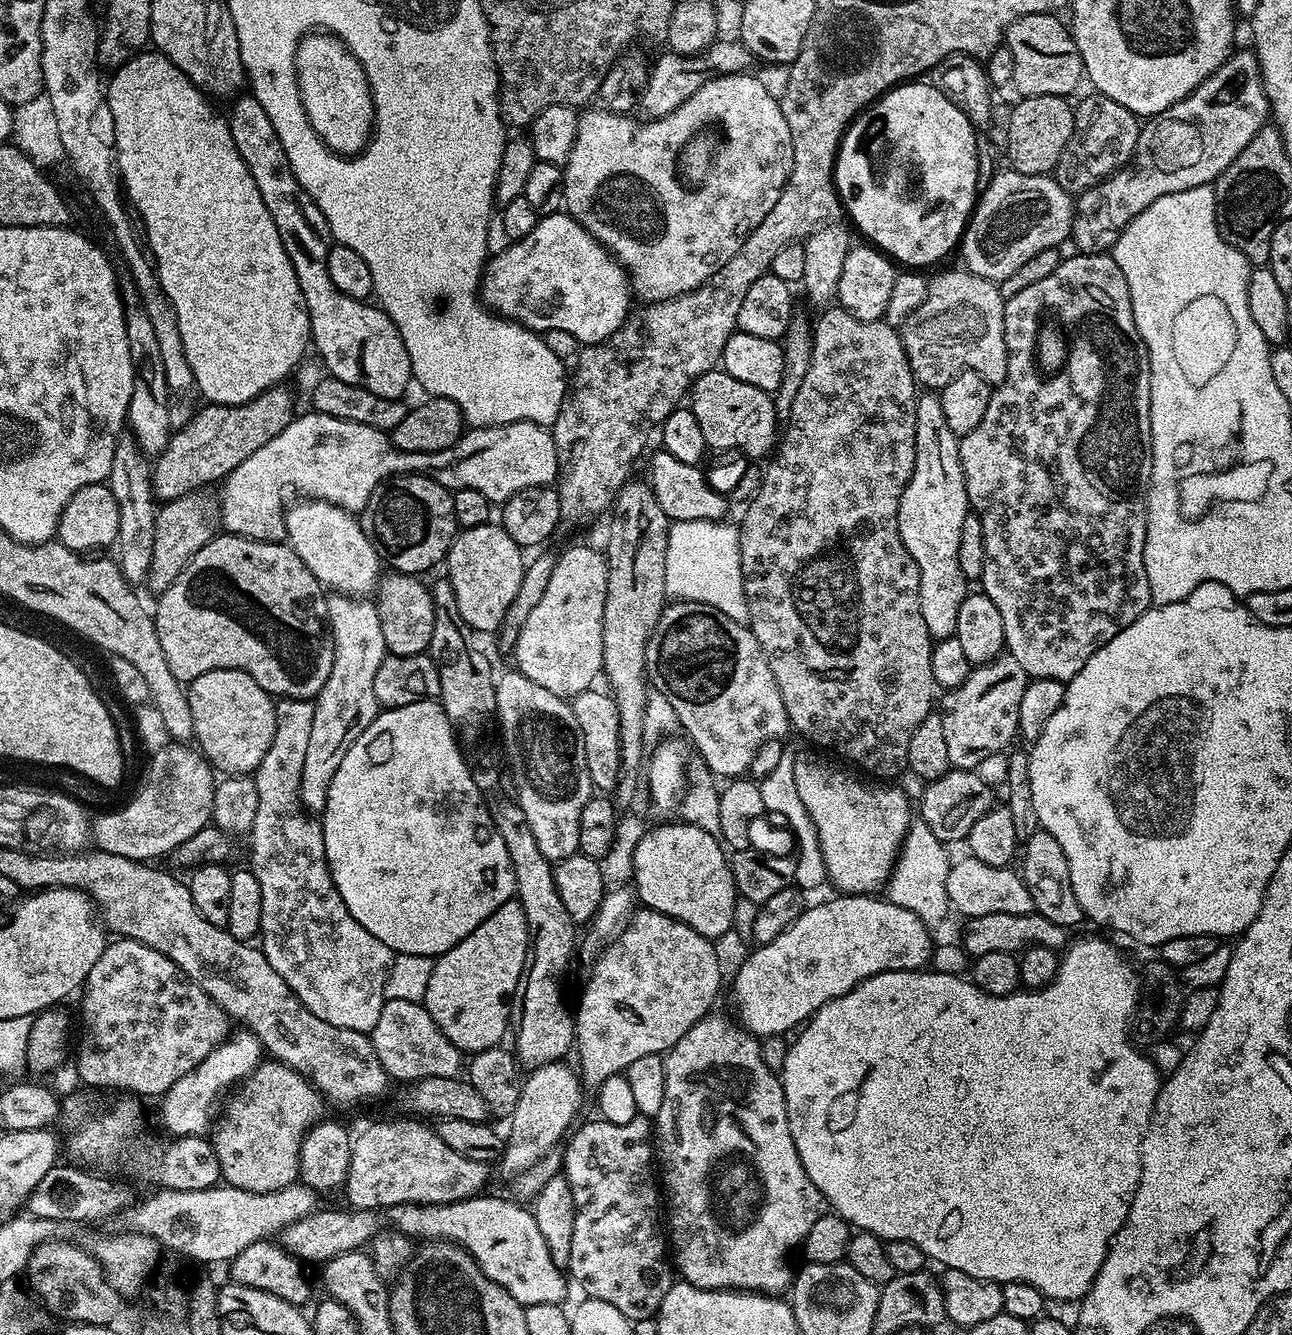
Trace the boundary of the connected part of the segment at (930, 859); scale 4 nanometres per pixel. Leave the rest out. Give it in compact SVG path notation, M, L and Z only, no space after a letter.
M912 822L908 825L908 833L900 846L900 856L892 868L892 875L886 885L886 898L892 904L910 910L910 914L918 914L922 922L929 926L940 924L944 915L950 912L948 895L946 894L946 878L950 867L945 841L937 838L923 822Z

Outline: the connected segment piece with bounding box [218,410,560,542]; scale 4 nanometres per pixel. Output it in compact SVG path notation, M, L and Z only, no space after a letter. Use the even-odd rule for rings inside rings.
M308 410L305 416L297 415L293 418L286 430L278 434L278 438L270 438L266 446L254 450L254 454L250 454L250 458L246 458L242 466L238 466L230 475L224 477L219 489L221 492L218 492L220 524L225 533L234 536L280 542L286 536L284 492L290 491L291 488L300 492L296 494L301 497L325 500L334 506L345 508L348 512L359 514L364 511L366 502L370 502L370 494L374 494L379 484L392 479L393 476L405 474L425 476L438 482L438 486L449 490L478 490L478 494L486 494L486 498L491 500L493 505L500 506L505 500L518 494L518 490L555 485L560 474L560 463L551 431L545 425L525 420L499 424L497 428L469 427L464 435L458 438L458 442L454 442L454 446L446 446L446 450L403 452L392 445L389 433L374 426L362 426L362 422L346 422L342 418L330 418L330 414Z

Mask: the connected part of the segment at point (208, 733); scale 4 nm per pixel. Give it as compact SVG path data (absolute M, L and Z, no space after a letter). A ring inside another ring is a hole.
M233 668L210 670L187 685L190 714L194 717L194 740L205 760L217 773L224 776L247 776L255 773L256 767L266 758L270 742L274 742L276 725L276 700L250 674Z

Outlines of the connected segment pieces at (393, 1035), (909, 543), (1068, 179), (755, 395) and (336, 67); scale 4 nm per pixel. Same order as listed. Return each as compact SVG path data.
M385 1000L378 1022L370 1033L378 1062L393 1081L411 1082L422 1078L450 1078L462 1072L462 1053L438 1030L423 1003Z
M924 394L916 402L916 453L914 454L914 474L900 499L898 506L898 534L902 534L902 546L910 550L910 558L918 565L918 606L922 606L922 619L933 641L944 640L956 635L958 626L958 606L968 596L970 582L958 566L958 541L962 534L962 522L970 515L970 505L966 494L966 482L960 461L960 442L942 414L939 395Z
M1091 95L1080 105L1075 105L1074 134L1070 134L1070 142L1066 142L1066 150L1062 150L1062 158L1058 158L1056 163L1054 178L1058 186L1069 194L1085 192L1100 181L1107 180L1127 164L1138 146L1141 121L1126 110L1126 106L1118 106L1114 98Z
M723 370L703 372L696 379L690 389L690 407L694 418L698 418L698 426L702 426L702 438L706 438L709 449L735 450L748 458L767 457L777 443L778 421L772 396L758 390L758 386L730 378Z
M313 30L300 40L296 51L296 77L300 101L314 134L340 156L359 156L372 139L376 111L366 74L343 40L323 30Z

